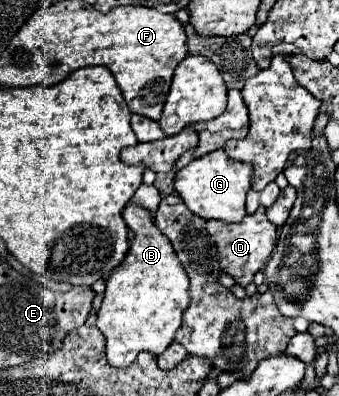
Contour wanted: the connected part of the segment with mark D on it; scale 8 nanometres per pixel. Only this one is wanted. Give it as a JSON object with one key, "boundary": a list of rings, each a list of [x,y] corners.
{"boundary":[[[257,209],[253,215],[247,215],[241,223],[209,221],[207,233],[211,233],[211,239],[217,243],[221,269],[229,273],[241,287],[247,287],[249,283],[253,283],[255,273],[265,267],[277,243],[277,227],[267,219],[265,209]]]}

